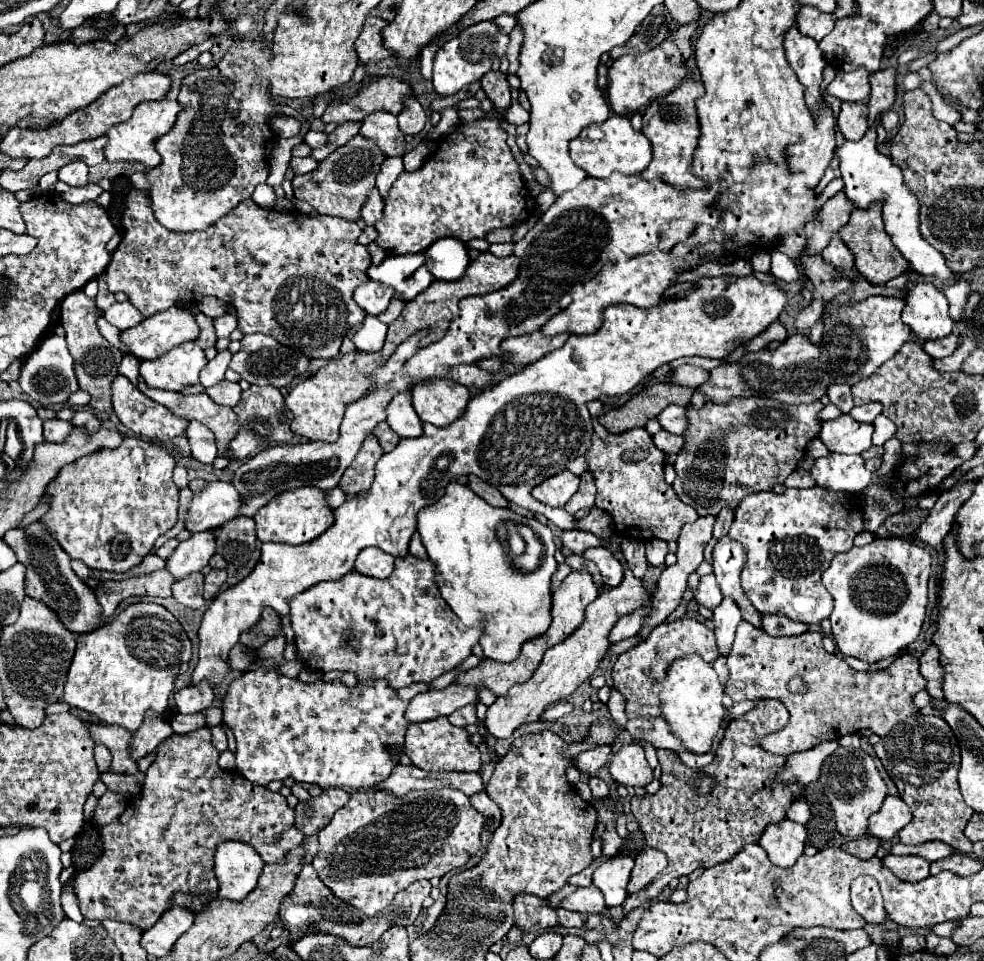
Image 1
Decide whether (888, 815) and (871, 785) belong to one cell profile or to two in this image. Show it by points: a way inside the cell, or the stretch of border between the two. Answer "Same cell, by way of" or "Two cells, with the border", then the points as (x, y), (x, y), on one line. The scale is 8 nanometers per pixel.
Two cells, with the border (868, 835), (867, 830), (869, 827), (869, 818), (874, 813), (877, 813), (880, 810), (880, 807), (883, 805), (884, 799), (886, 798), (887, 794)

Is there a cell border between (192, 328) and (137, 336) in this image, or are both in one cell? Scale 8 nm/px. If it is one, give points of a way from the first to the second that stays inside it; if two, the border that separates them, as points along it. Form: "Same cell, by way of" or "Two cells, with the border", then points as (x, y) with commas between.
Same cell, by way of (168, 327), (146, 334)

